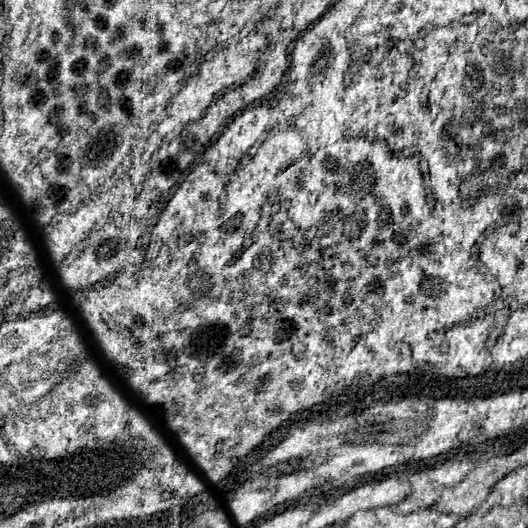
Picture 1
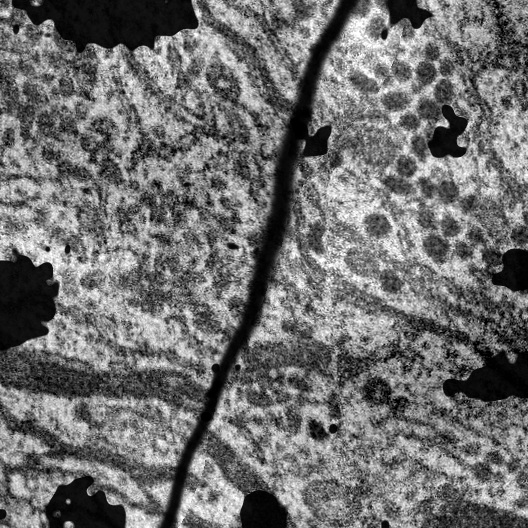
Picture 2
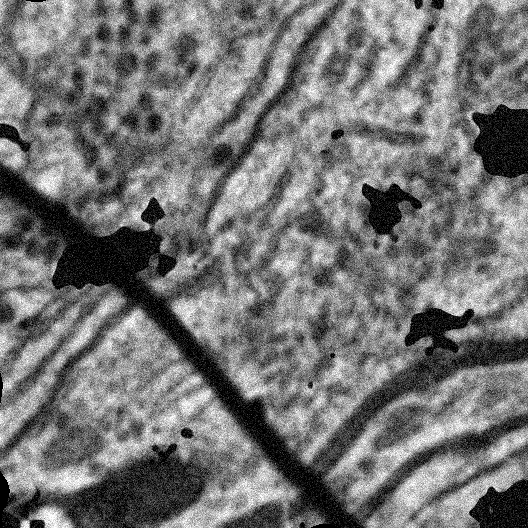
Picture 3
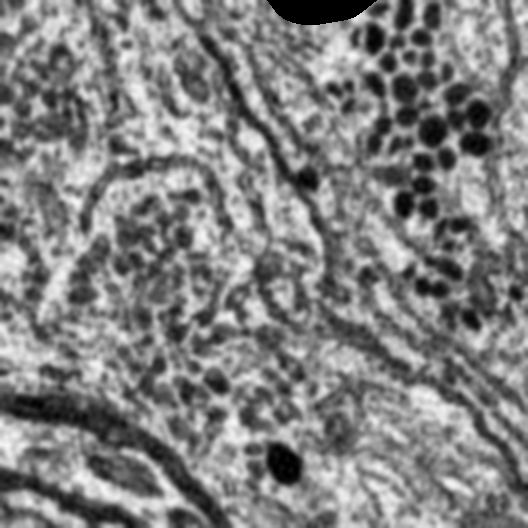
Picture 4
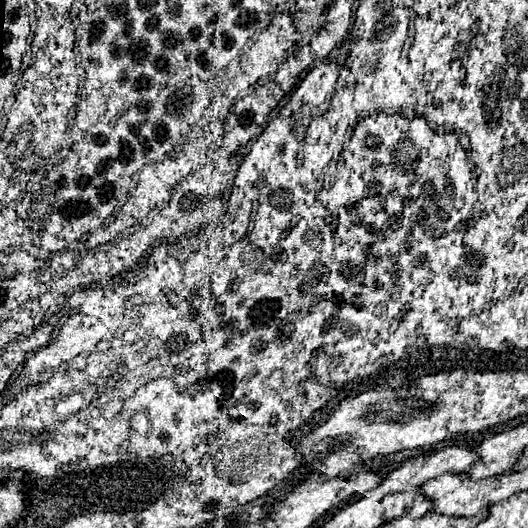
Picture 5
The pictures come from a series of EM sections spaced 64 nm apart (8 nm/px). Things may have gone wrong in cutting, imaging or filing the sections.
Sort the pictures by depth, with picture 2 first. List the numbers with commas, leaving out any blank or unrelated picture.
2, 3, 4, 5, 1

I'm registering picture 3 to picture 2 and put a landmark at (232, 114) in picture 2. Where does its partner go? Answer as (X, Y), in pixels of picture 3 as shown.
(328, 108)

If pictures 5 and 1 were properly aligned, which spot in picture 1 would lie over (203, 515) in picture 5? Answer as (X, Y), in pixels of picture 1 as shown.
(159, 504)

